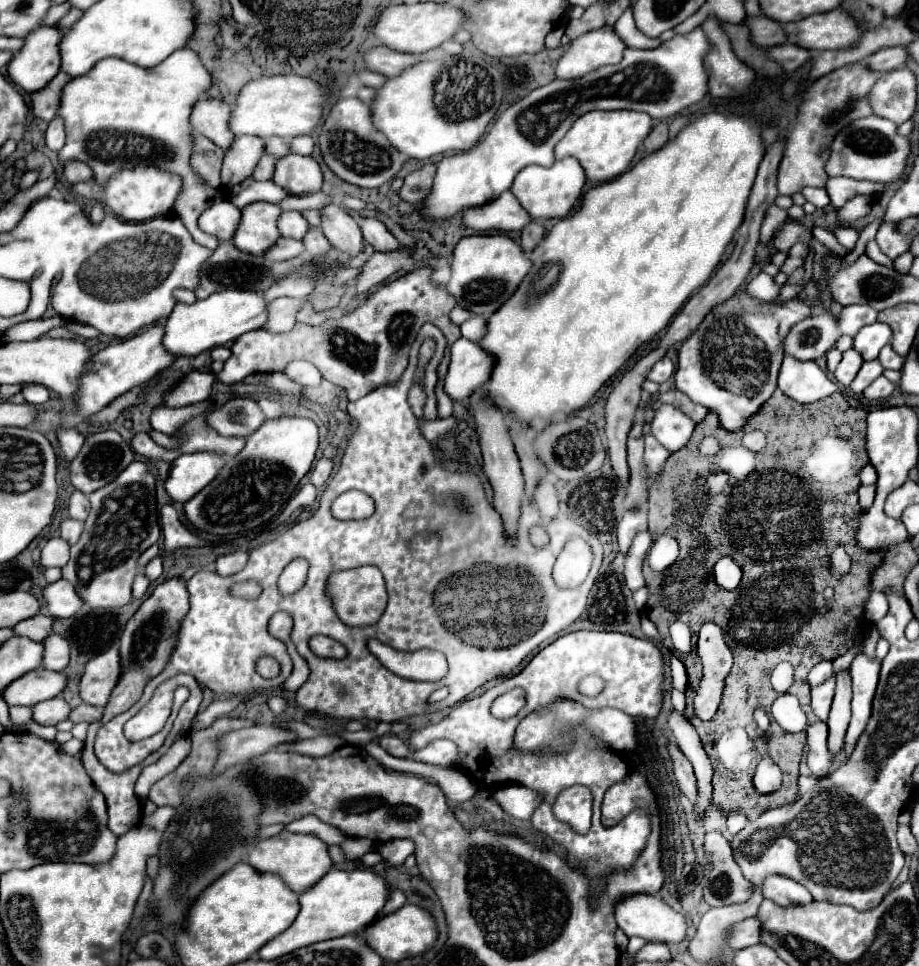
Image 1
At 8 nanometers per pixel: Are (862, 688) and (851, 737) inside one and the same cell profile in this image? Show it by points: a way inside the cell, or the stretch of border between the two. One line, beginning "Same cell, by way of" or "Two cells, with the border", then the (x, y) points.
Same cell, by way of (868, 692)

